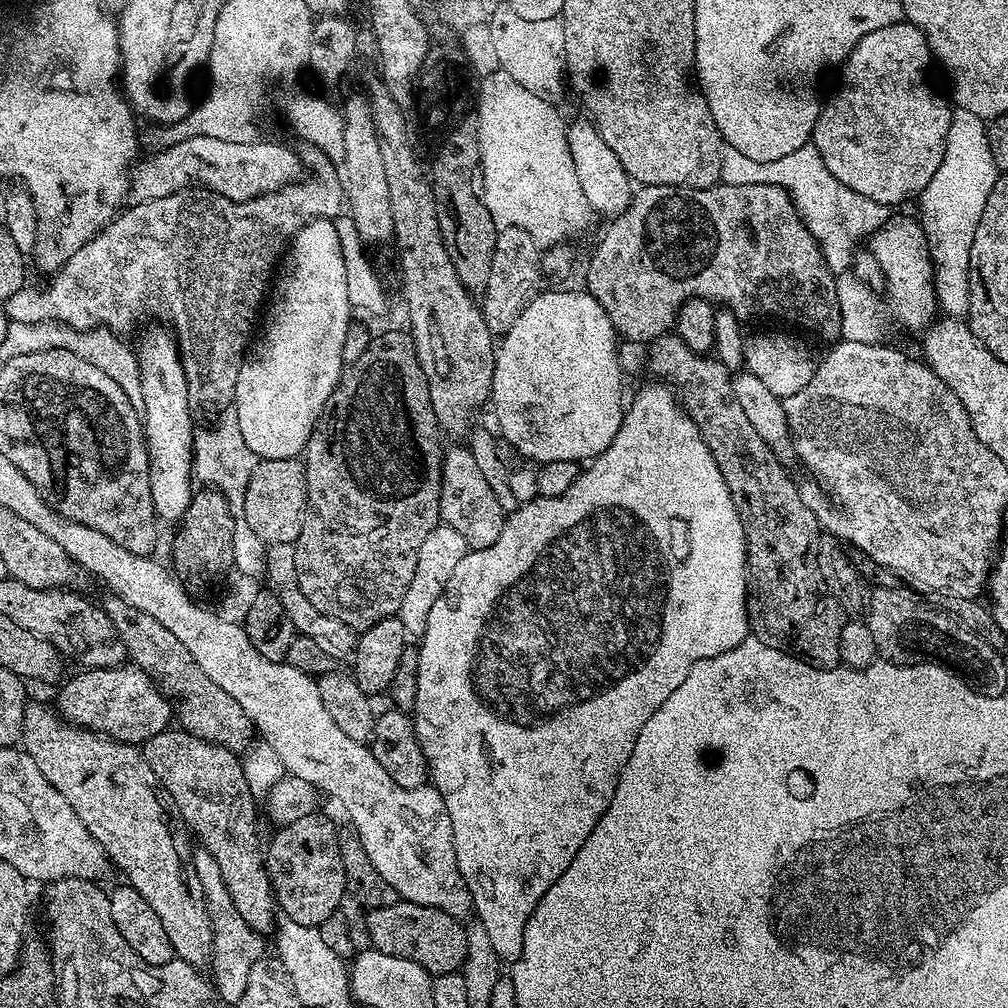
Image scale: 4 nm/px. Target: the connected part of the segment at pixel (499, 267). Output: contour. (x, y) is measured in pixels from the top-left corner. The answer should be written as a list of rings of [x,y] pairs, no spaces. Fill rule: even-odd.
[[[503,227],[497,236],[488,284],[480,300],[483,320],[493,334],[503,334],[514,324],[540,291],[541,249],[524,228]],[[540,284],[540,285],[539,285]]]

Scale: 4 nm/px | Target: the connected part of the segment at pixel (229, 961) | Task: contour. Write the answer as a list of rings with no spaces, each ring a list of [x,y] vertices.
[[[203,846],[197,847],[192,853],[192,865],[198,874],[198,882],[202,882],[204,901],[208,904],[208,913],[212,915],[214,942],[210,976],[214,981],[217,997],[223,1003],[225,1000],[228,1006],[235,1006],[238,998],[242,998],[242,990],[246,990],[246,974],[250,974],[250,966],[254,966],[254,962],[258,962],[265,955],[265,937],[246,926],[242,914],[234,910],[234,898],[230,898],[230,890],[222,880],[222,870],[218,870],[218,862],[214,862],[214,854],[210,854],[210,850]]]

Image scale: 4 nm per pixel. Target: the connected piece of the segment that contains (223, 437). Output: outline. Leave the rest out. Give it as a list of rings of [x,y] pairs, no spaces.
[[[225,411],[217,420],[220,421],[213,428],[208,428],[205,432],[197,431],[193,435],[192,474],[201,485],[218,489],[230,502],[230,510],[240,518],[244,515],[246,482],[250,482],[250,474],[258,463],[258,458],[250,450],[250,446],[246,446],[246,438],[242,438],[235,411]]]

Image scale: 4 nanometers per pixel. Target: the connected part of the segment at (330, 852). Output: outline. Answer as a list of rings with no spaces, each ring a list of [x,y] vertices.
[[[321,814],[303,816],[294,822],[283,825],[280,832],[266,848],[266,867],[272,883],[272,895],[276,897],[279,911],[294,922],[302,922],[302,926],[319,928],[332,916],[337,915],[340,903],[346,899],[346,874],[343,870],[342,857],[339,854],[337,825],[332,825]]]

